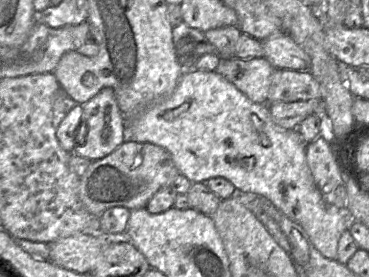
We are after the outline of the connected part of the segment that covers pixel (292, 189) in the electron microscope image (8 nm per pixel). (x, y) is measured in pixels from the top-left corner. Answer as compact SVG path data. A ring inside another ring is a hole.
M185 70L173 93L149 107L125 127L125 141L146 142L167 150L179 173L192 183L223 177L237 190L259 194L270 200L289 219L299 224L314 247L326 258L337 260L341 234L352 219L346 208L326 204L306 161L306 145L297 130L282 128L272 120L269 105L252 102L216 71Z

